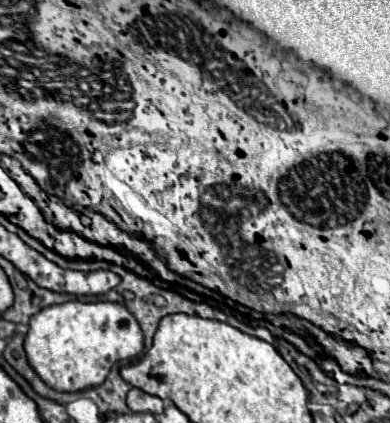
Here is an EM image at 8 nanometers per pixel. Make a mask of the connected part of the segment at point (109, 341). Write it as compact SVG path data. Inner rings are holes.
M71 300L65 304L55 304L43 308L37 316L29 320L29 332L25 336L25 352L31 368L39 374L39 378L59 390L59 392L81 392L87 388L95 388L103 384L111 366L119 360L129 360L143 350L143 332L135 320L135 316L123 306L115 302L89 302L83 304L79 300Z

